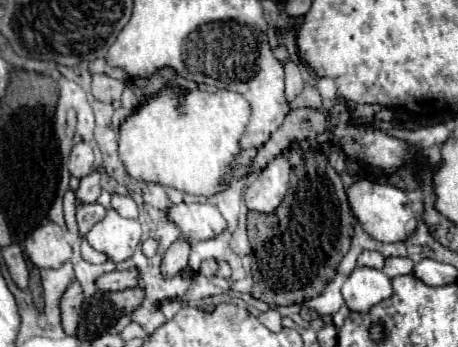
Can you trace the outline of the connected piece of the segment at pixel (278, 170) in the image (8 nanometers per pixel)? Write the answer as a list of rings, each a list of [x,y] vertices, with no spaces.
[[[286,154],[274,158],[258,178],[246,188],[246,206],[248,210],[270,214],[286,196],[288,176],[292,166],[286,160]]]

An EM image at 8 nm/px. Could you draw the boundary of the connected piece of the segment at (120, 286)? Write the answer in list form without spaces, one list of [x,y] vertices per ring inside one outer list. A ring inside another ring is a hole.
[[[130,268],[130,270],[114,270],[110,274],[104,274],[98,278],[98,286],[102,290],[126,290],[136,286],[140,280],[140,272],[138,268]]]

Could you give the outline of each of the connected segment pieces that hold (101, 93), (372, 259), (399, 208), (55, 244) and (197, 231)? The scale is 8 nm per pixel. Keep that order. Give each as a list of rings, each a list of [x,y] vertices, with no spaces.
[[[94,74],[92,76],[92,94],[100,100],[100,102],[114,102],[120,98],[124,88],[122,80],[114,80],[108,78],[106,74]]]
[[[362,252],[358,256],[358,266],[368,266],[368,268],[376,268],[380,270],[384,266],[384,256],[380,252]]]
[[[358,180],[350,184],[346,192],[348,192],[348,202],[350,202],[354,216],[360,220],[360,224],[372,238],[380,242],[400,242],[400,240],[410,238],[412,232],[416,230],[418,216],[410,208],[410,200],[400,188],[390,186],[390,184],[372,182],[372,180]]]
[[[46,224],[34,230],[26,240],[26,254],[38,268],[56,268],[70,260],[72,248],[64,240],[60,226]]]
[[[176,204],[168,210],[170,220],[182,230],[184,236],[192,240],[208,240],[218,236],[224,228],[226,222],[222,214],[210,206],[210,204]]]

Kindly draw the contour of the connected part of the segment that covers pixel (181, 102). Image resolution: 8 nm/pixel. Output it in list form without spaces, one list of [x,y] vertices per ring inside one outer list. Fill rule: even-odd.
[[[166,84],[120,124],[118,154],[126,172],[136,180],[170,186],[194,196],[212,196],[226,188],[226,176],[242,150],[238,140],[248,118],[250,106],[242,94],[230,90],[176,92]]]

